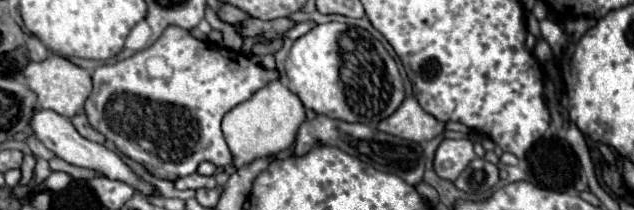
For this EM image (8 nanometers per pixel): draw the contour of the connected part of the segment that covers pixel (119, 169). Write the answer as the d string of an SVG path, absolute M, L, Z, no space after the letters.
M37 108L37 110L33 110L33 116L31 116L31 120L29 120L29 128L31 128L33 136L35 136L41 144L45 144L51 152L55 152L55 156L63 158L65 162L69 162L69 164L73 164L73 166L83 166L83 168L95 170L95 172L99 172L99 174L103 174L103 176L107 176L107 178L111 178L111 180L121 180L121 182L125 182L125 184L131 184L135 190L139 190L139 192L143 192L143 194L155 194L155 190L153 190L149 184L141 182L141 180L133 174L133 170L131 170L129 166L125 166L125 162L123 162L115 152L107 150L103 144L97 144L97 142L91 142L91 140L79 136L79 132L73 128L73 124L71 124L65 116L53 112L53 110Z

